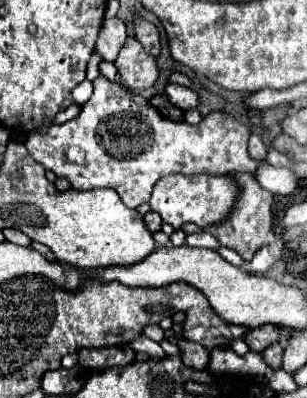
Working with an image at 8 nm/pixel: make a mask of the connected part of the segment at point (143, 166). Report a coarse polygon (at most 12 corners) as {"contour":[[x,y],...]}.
{"contour":[[104,77],[78,117],[24,145],[128,209],[168,173],[256,173],[224,111],[164,119]]}

